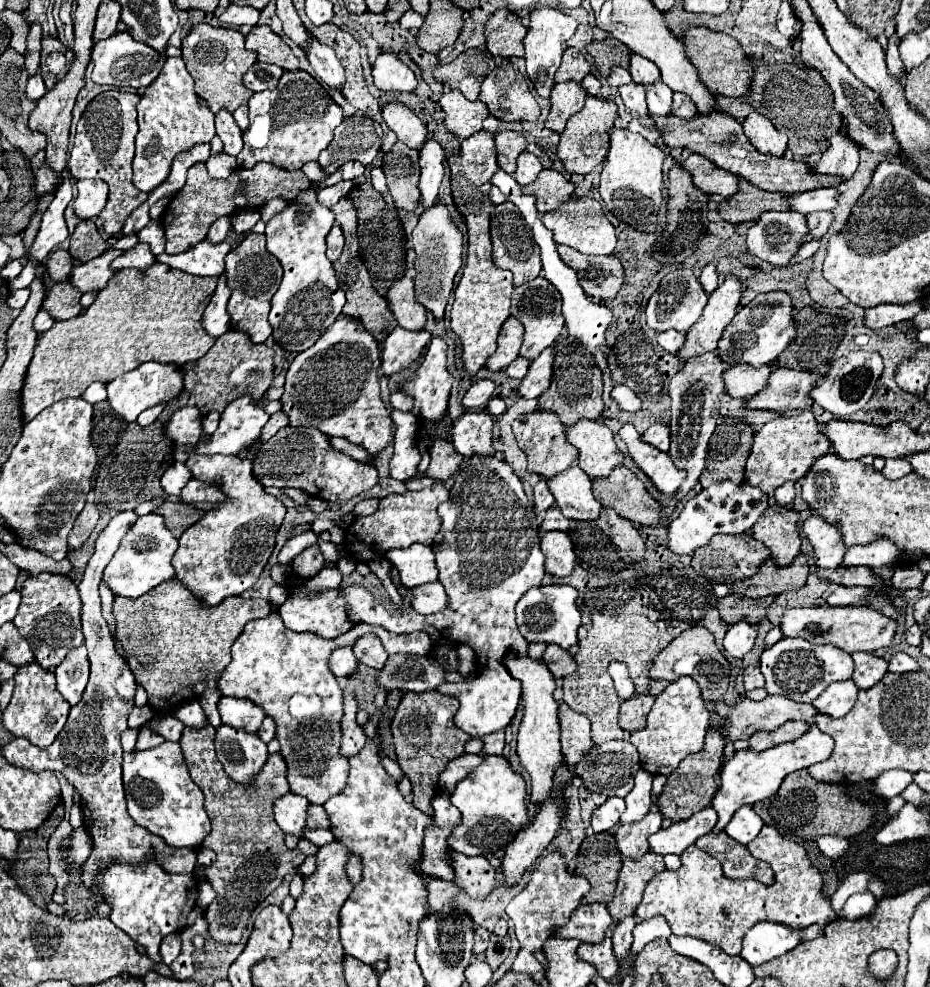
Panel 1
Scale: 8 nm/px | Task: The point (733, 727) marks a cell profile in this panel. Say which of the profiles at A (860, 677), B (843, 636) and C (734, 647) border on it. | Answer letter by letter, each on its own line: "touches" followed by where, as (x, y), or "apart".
A: apart
B: apart
C: apart

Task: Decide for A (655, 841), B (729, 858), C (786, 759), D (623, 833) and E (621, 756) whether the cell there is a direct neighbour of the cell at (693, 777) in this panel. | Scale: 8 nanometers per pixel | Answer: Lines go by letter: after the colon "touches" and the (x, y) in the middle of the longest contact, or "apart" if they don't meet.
A: touches (692, 814)
B: apart
C: touches (718, 784)
D: touches (660, 811)
E: apart

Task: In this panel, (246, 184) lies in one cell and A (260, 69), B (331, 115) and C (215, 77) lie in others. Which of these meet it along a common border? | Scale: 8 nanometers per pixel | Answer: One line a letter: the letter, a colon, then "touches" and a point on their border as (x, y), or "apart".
A: apart
B: touches (271, 164)
C: apart

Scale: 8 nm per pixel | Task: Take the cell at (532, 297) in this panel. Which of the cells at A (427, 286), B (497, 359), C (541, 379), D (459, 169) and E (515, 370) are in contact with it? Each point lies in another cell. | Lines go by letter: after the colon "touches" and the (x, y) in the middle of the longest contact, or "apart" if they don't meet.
A: apart
B: touches (523, 331)
C: touches (540, 352)
D: touches (510, 300)
E: touches (525, 357)

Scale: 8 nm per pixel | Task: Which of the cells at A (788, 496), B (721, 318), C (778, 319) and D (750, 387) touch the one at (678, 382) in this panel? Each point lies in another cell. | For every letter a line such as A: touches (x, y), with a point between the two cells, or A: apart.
A: apart
B: touches (698, 355)
C: touches (722, 358)
D: touches (723, 379)

